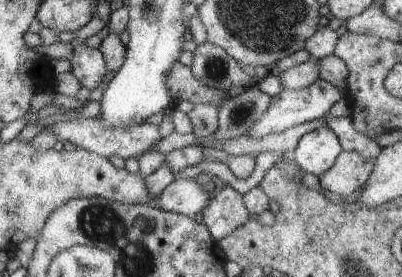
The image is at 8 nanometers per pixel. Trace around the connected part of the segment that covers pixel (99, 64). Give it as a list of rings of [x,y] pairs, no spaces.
[[[85,43],[78,44],[73,49],[72,59],[69,61],[71,70],[68,72],[72,73],[78,79],[80,86],[84,86],[84,88],[88,88],[91,91],[98,88],[105,78],[109,78],[108,64],[104,60],[104,54],[99,49],[91,48]]]

